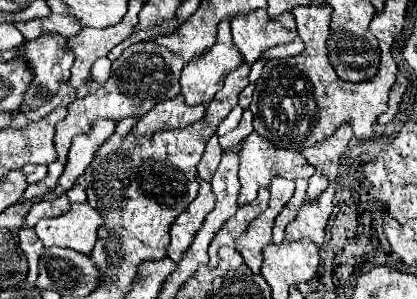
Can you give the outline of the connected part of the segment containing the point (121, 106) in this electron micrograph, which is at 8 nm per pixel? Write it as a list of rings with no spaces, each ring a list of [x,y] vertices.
[[[144,41],[144,43],[136,43],[130,45],[128,49],[124,49],[124,53],[112,63],[112,75],[108,79],[108,83],[98,89],[94,95],[86,95],[82,99],[74,99],[68,105],[68,115],[56,125],[56,151],[58,151],[58,159],[54,163],[48,165],[48,175],[38,181],[32,183],[26,191],[24,191],[24,199],[22,201],[32,201],[36,197],[44,197],[50,191],[56,189],[58,179],[64,171],[66,159],[68,159],[68,149],[70,149],[70,141],[74,135],[80,133],[88,133],[88,129],[92,127],[92,121],[96,119],[116,119],[122,121],[126,115],[144,115],[148,113],[148,109],[152,109],[152,105],[164,101],[164,99],[172,99],[180,93],[180,71],[184,67],[184,59],[178,57],[176,53],[172,53],[170,49],[164,49],[160,45],[156,45],[154,41]]]

